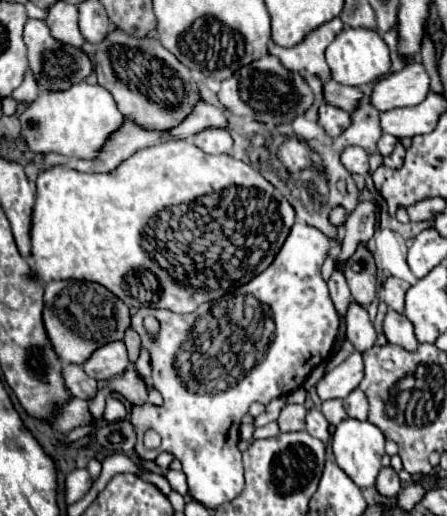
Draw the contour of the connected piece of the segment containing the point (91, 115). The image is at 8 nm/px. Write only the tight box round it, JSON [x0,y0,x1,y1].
[20,81,124,159]

